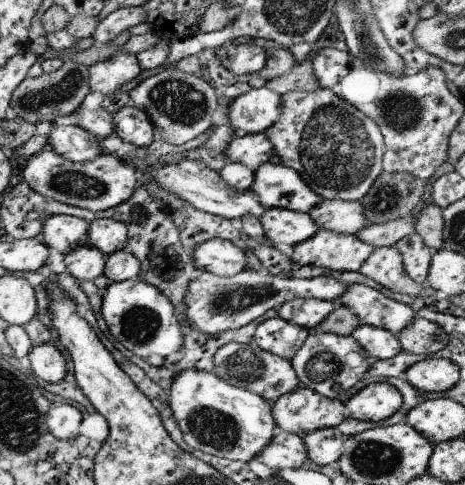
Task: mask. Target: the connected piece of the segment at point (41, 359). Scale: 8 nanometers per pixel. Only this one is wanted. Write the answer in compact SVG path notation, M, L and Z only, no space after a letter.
M50 342L34 345L25 359L34 375L47 383L58 383L66 375L66 357Z

